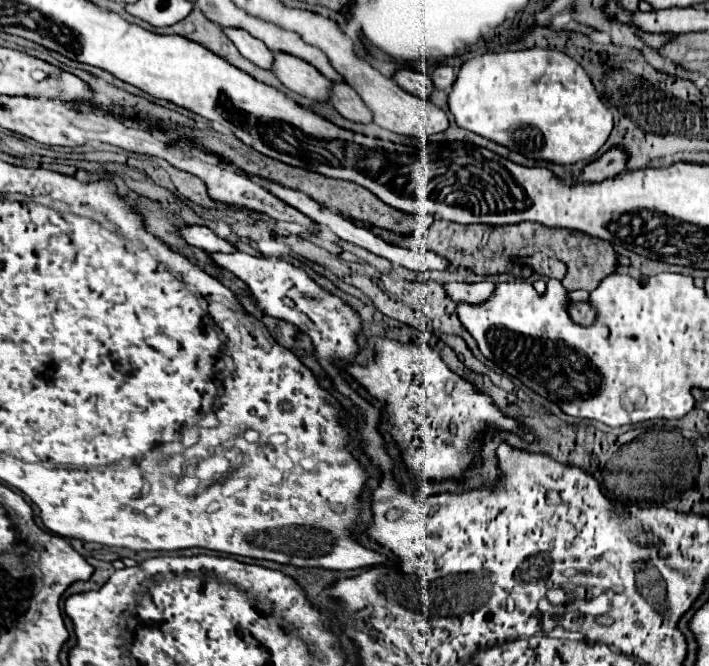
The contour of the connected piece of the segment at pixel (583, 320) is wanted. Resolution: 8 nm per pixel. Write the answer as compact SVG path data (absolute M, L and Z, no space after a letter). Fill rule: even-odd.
M575 302L571 306L571 316L577 320L577 324L591 324L593 322L593 312L589 312L589 306L583 302Z

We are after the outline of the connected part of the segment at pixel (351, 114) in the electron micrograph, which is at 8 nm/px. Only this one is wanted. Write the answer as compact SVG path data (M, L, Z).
M331 82L331 98L329 102L337 108L337 112L353 122L371 122L369 108L365 108L363 100L357 96L357 92L349 84Z

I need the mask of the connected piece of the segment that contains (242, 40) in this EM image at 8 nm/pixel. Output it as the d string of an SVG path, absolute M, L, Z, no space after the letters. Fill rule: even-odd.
M219 26L221 32L225 32L225 36L237 46L237 50L247 58L251 60L253 64L261 66L261 68L271 68L271 62L273 62L273 54L271 50L257 38L253 38L247 30L243 28L233 28L233 26Z

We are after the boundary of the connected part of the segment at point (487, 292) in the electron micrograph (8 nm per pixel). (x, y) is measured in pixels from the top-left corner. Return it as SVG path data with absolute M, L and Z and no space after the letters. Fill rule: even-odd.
M447 282L443 284L447 296L453 300L453 302L469 302L469 304L477 304L481 302L483 298L489 298L493 294L493 284L491 282L475 282L475 284L469 284L469 282Z

